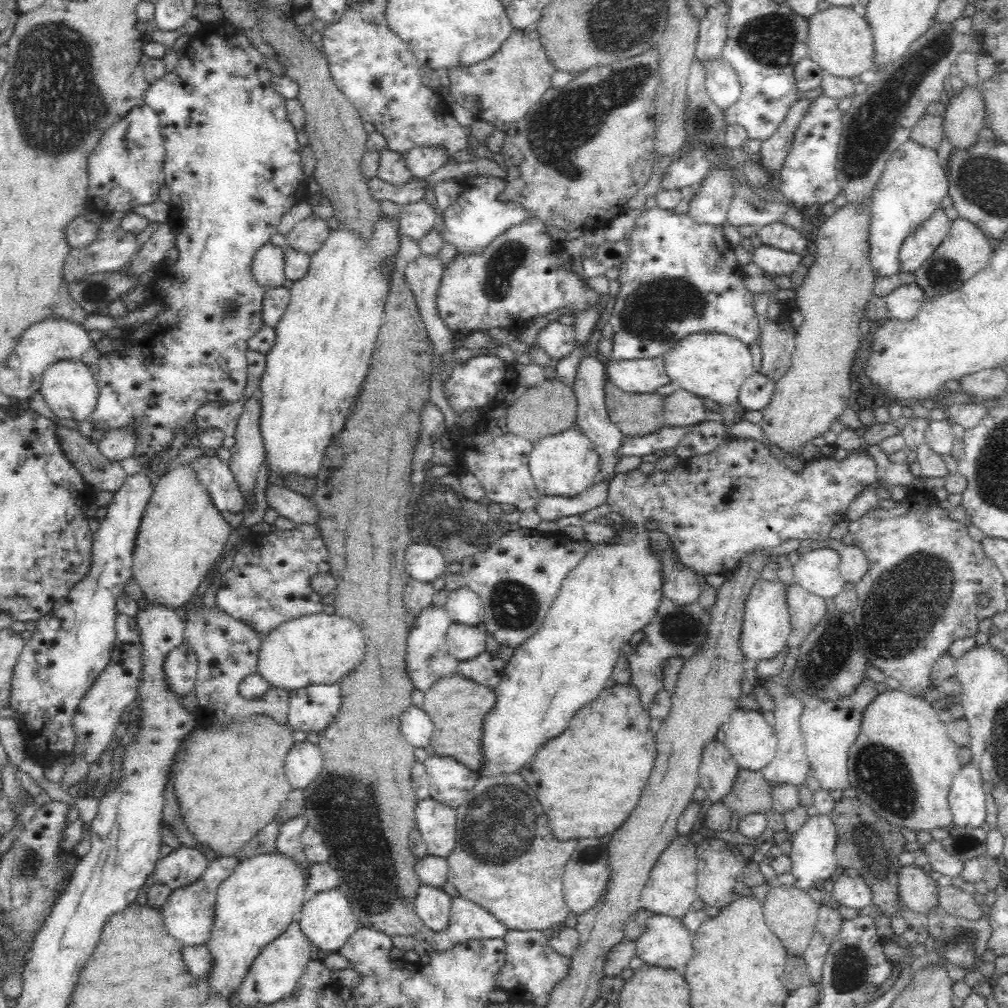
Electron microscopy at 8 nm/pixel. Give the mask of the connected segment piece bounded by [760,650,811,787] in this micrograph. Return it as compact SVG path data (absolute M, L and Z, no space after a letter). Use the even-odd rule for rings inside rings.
M791 650L786 653L785 663L779 673L773 673L771 676L765 677L765 690L773 697L775 704L774 710L770 715L772 728L778 739L778 748L774 758L760 771L762 777L770 786L775 787L783 784L792 784L796 787L805 785L806 777L811 774L811 764L805 752L804 739L801 731L801 716L804 713L804 703L786 690L786 682L793 673L797 663L797 652Z

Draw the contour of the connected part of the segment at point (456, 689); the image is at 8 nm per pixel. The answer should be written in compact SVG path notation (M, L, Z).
M459 673L442 677L424 693L422 710L430 717L433 732L430 746L435 755L450 756L459 760L464 766L478 771L483 764L483 722L484 716L496 703L492 690L482 687Z

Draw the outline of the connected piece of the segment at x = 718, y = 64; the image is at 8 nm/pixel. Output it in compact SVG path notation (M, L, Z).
M722 58L704 65L705 88L709 99L726 112L741 96L741 83L735 68Z

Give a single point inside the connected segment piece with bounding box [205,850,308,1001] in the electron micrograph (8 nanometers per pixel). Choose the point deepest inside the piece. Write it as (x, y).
(256, 903)

